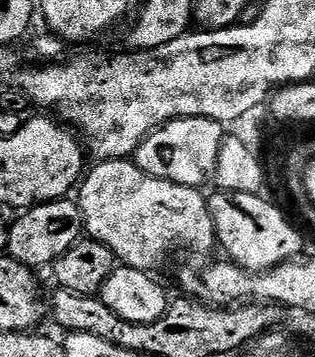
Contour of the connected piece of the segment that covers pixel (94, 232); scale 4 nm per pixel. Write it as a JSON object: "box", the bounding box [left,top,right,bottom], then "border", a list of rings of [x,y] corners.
{"box":[77,158,216,273],"border":[[[130,158],[104,159],[94,166],[82,176],[77,187],[83,226],[90,238],[113,249],[122,266],[151,273],[166,261],[174,247],[184,247],[187,251],[216,250],[211,205],[200,188],[153,177]]]}

